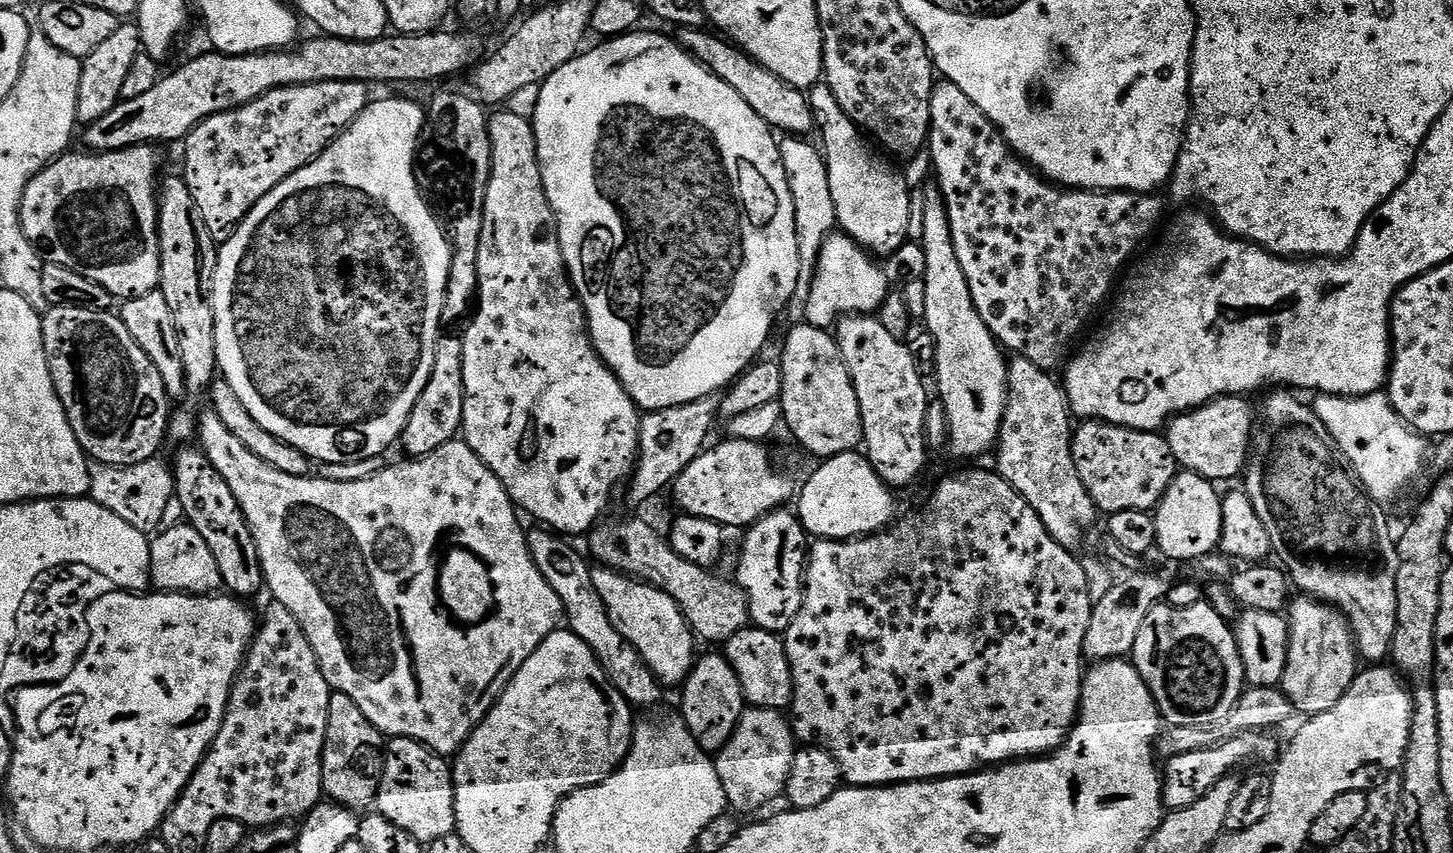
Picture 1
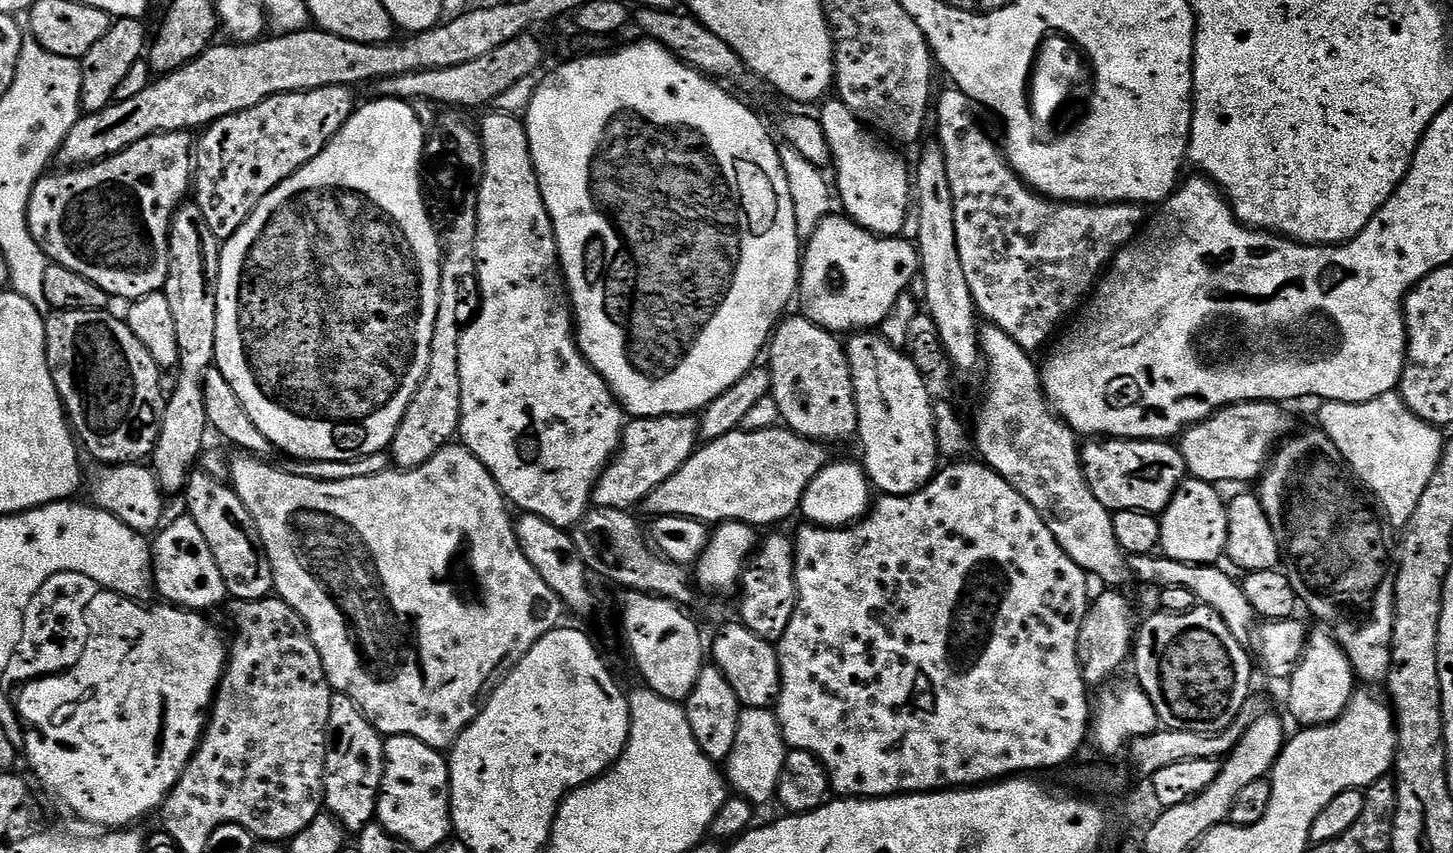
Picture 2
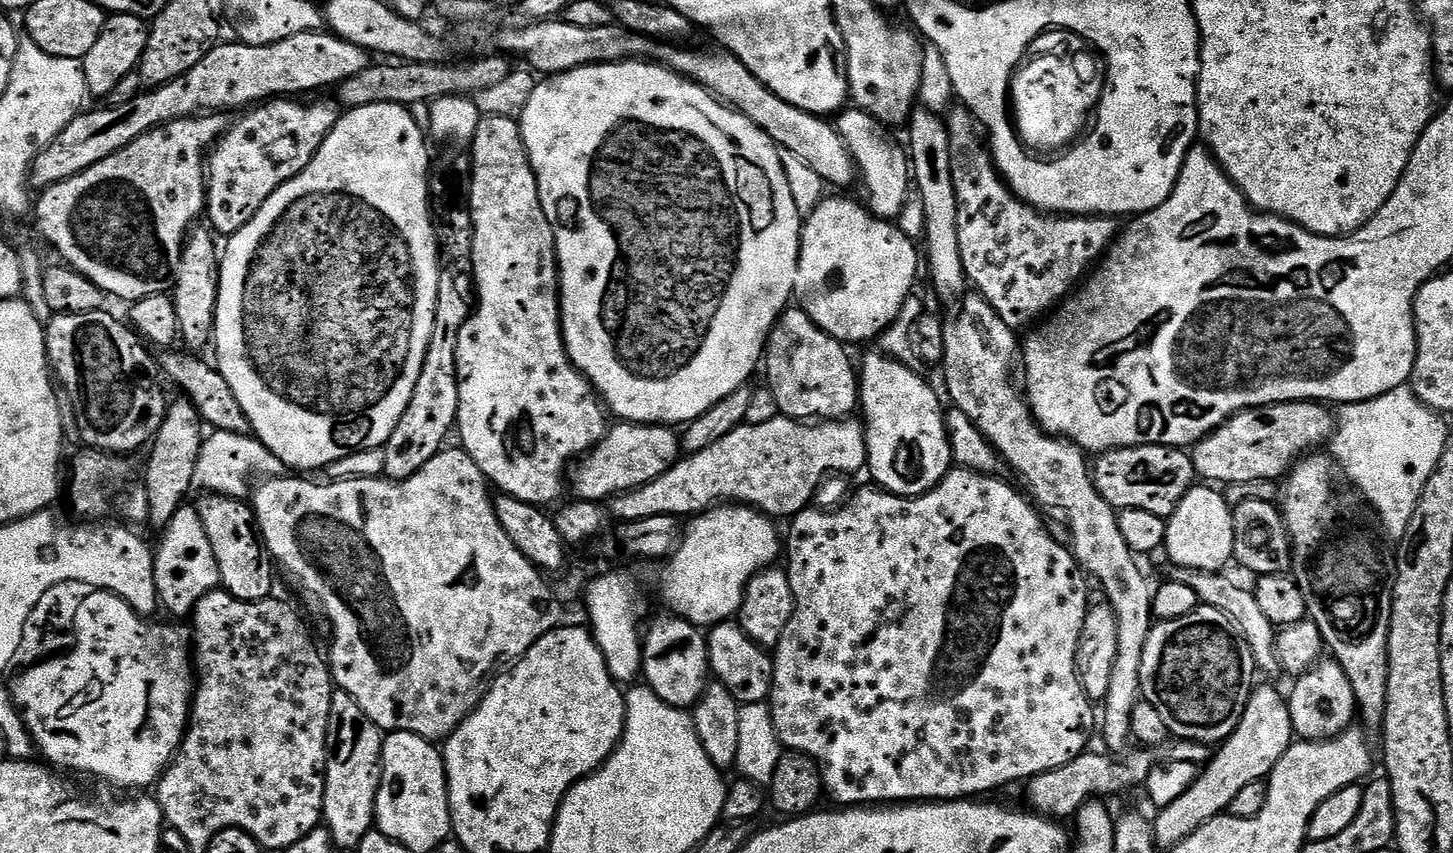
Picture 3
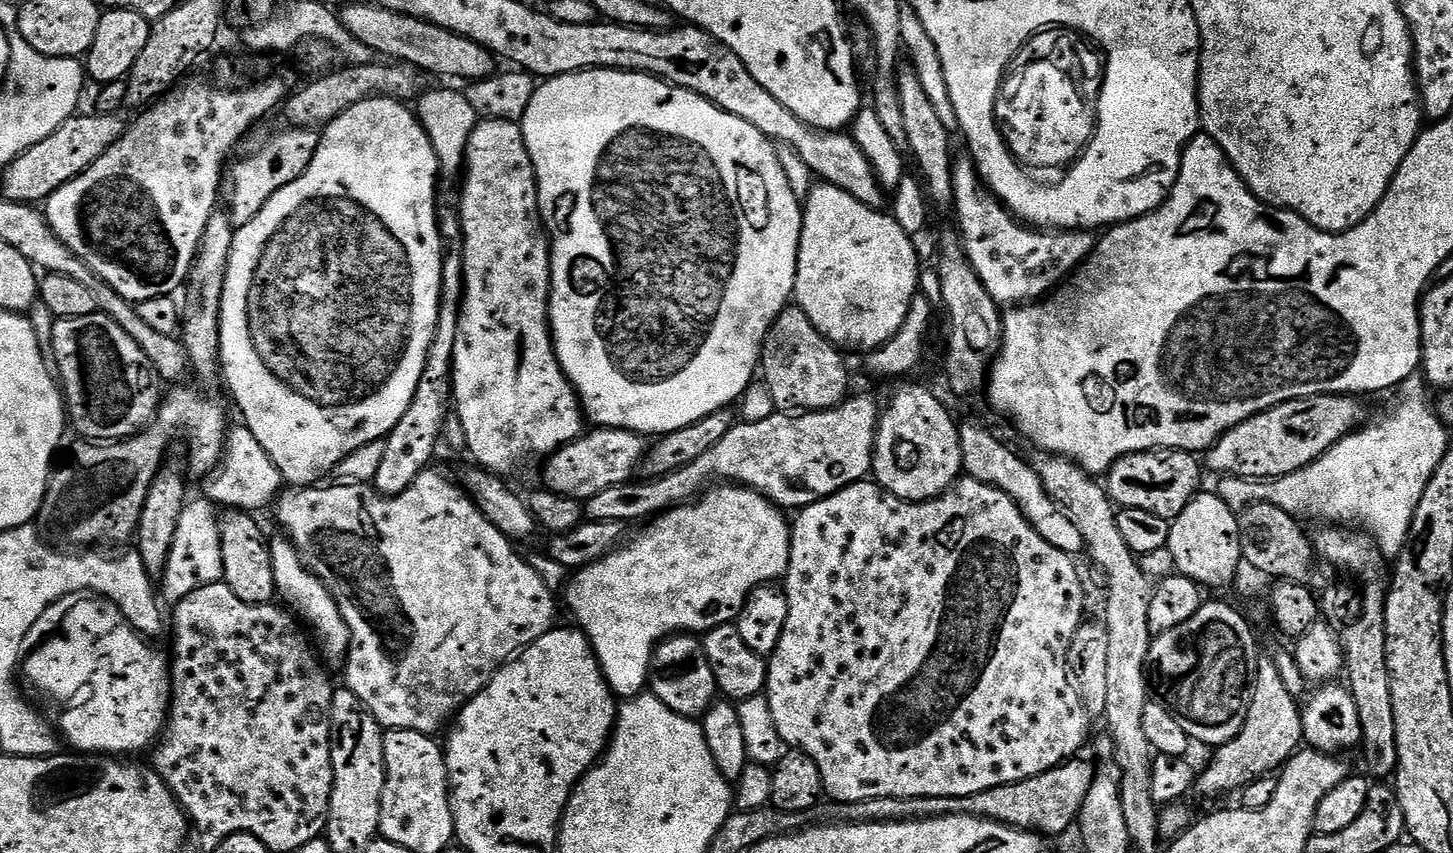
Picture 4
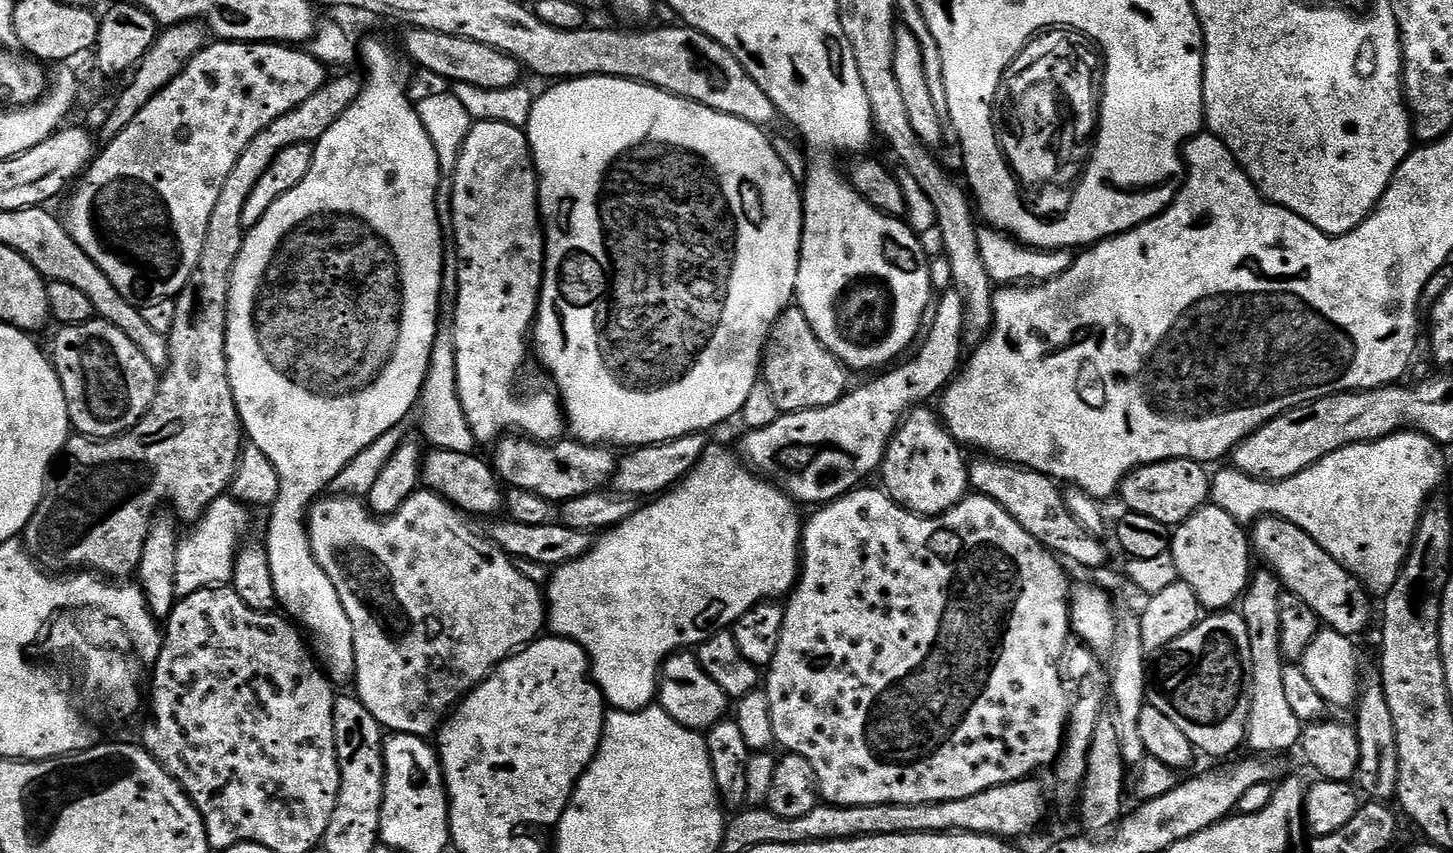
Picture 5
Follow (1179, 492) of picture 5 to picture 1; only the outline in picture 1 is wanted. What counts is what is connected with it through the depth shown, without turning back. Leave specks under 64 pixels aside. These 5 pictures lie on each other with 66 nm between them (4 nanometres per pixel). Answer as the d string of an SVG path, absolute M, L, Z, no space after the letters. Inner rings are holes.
M1085 420L1075 425L1072 433L1072 453L1074 466L1078 466L1078 478L1090 494L1101 513L1111 514L1122 510L1155 509L1166 494L1170 482L1178 474L1178 465L1170 450L1167 439L1160 432L1139 432L1133 428L1123 428L1117 424L1106 424L1099 420Z

